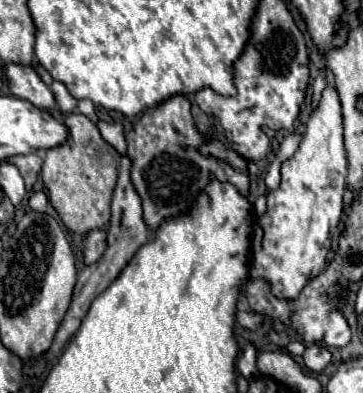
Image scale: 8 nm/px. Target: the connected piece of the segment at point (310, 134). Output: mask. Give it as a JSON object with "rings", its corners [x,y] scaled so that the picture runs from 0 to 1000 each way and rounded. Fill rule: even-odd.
{"rings":[[[895,226],[879,277],[851,298],[818,389],[774,425],[774,471],[736,486],[736,542],[708,562],[697,598],[686,710],[725,710],[763,761],[807,766],[862,705],[895,690],[901,644],[945,542],[950,450],[939,262],[923,226]]]}

